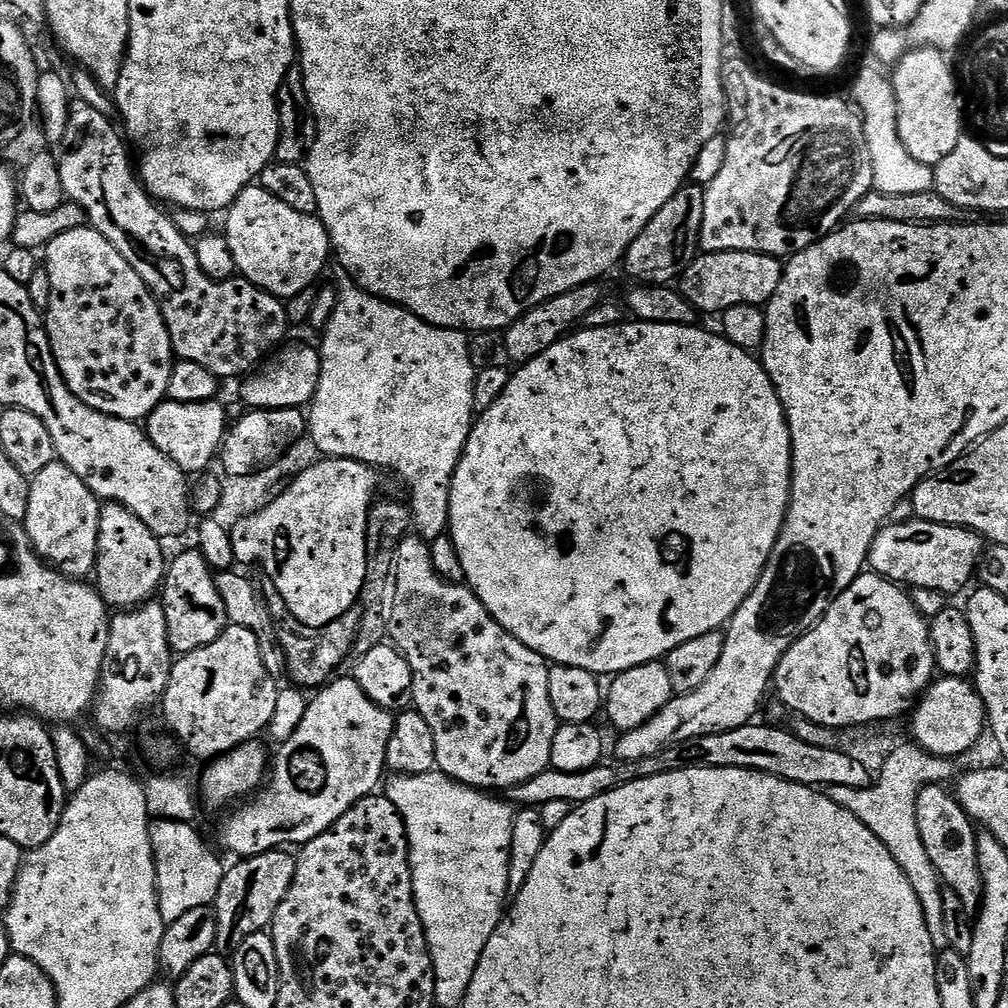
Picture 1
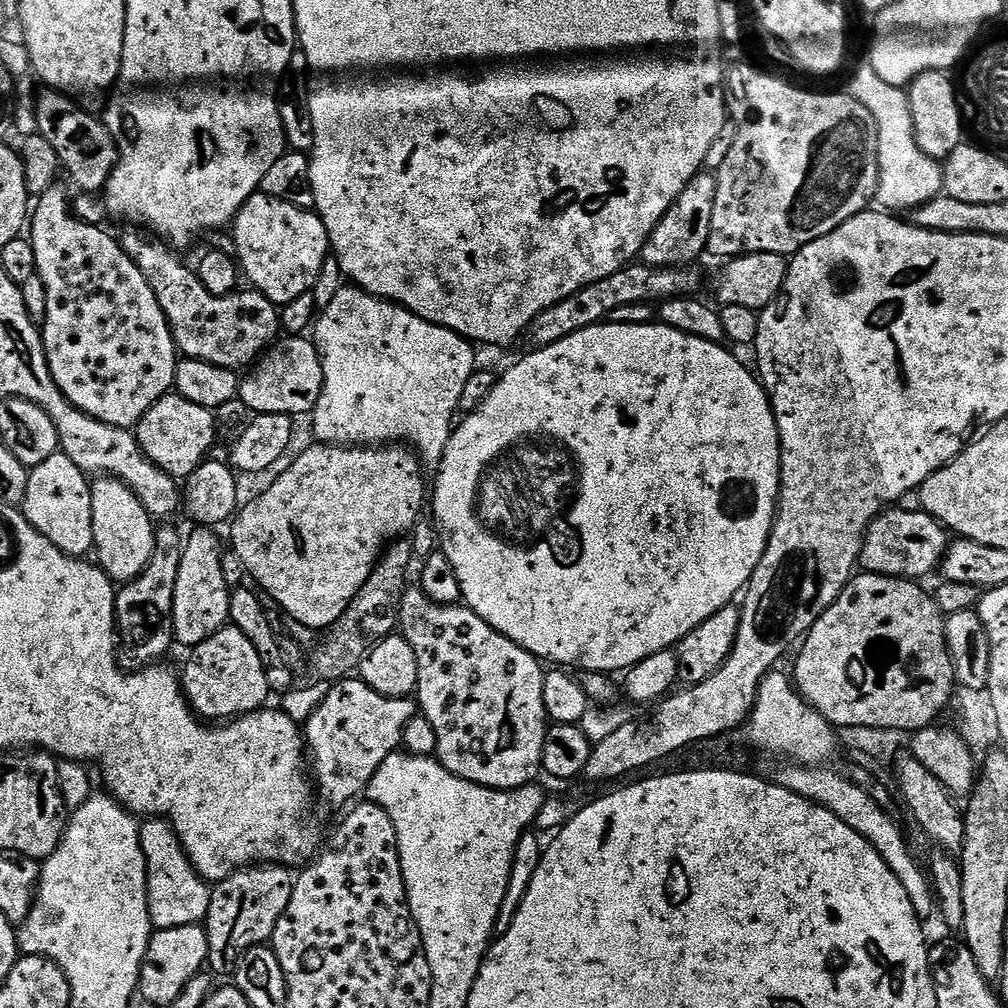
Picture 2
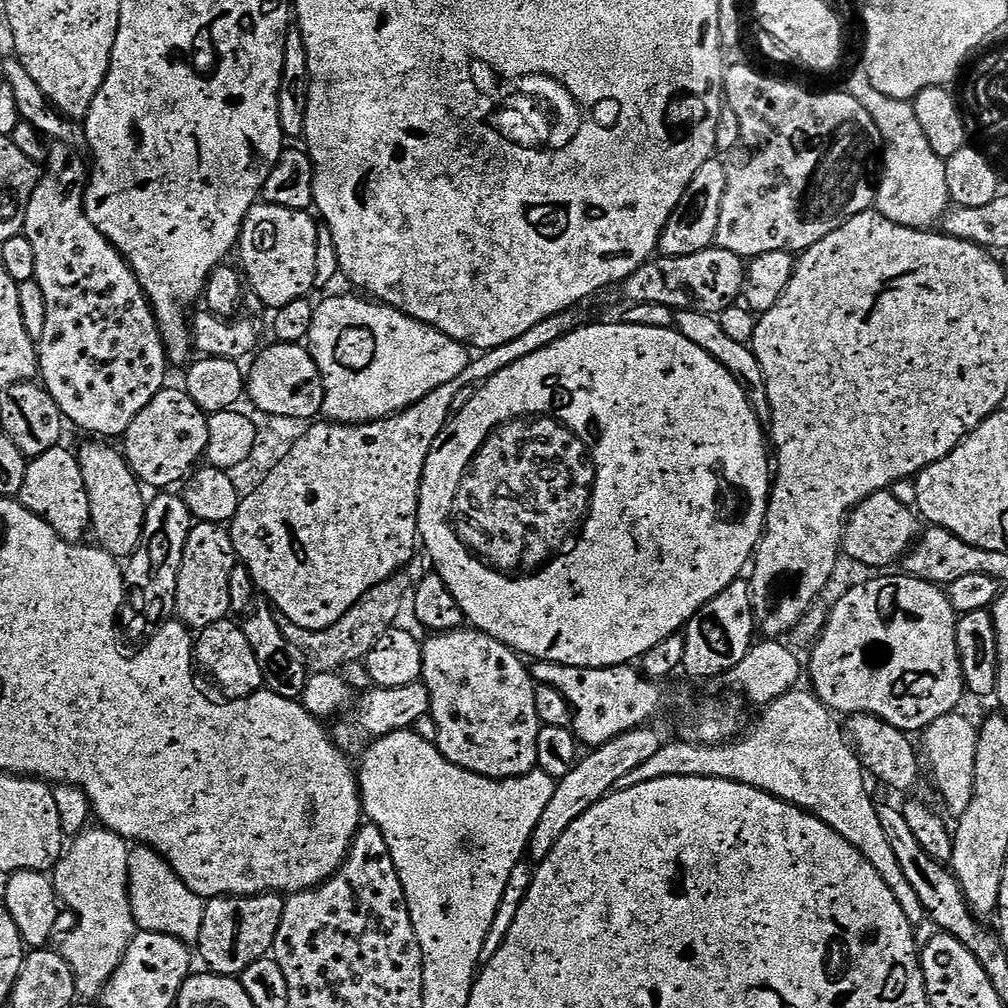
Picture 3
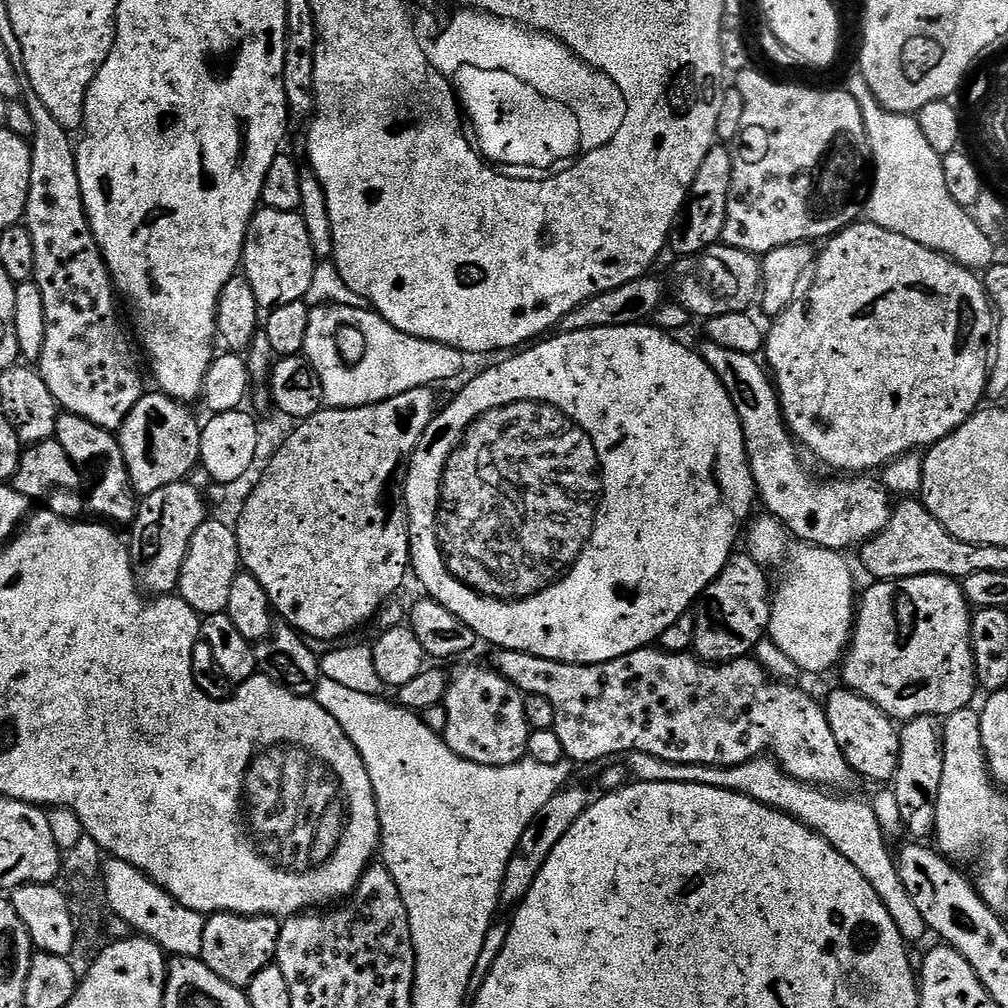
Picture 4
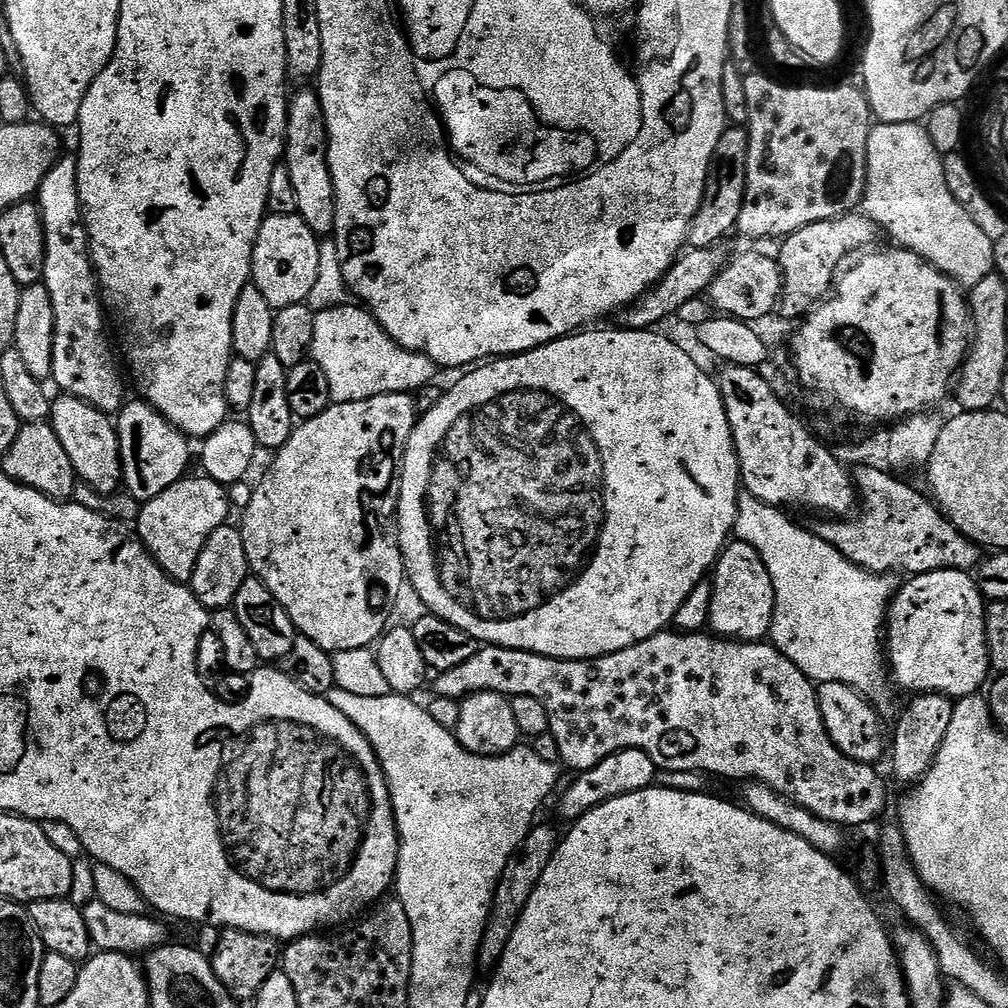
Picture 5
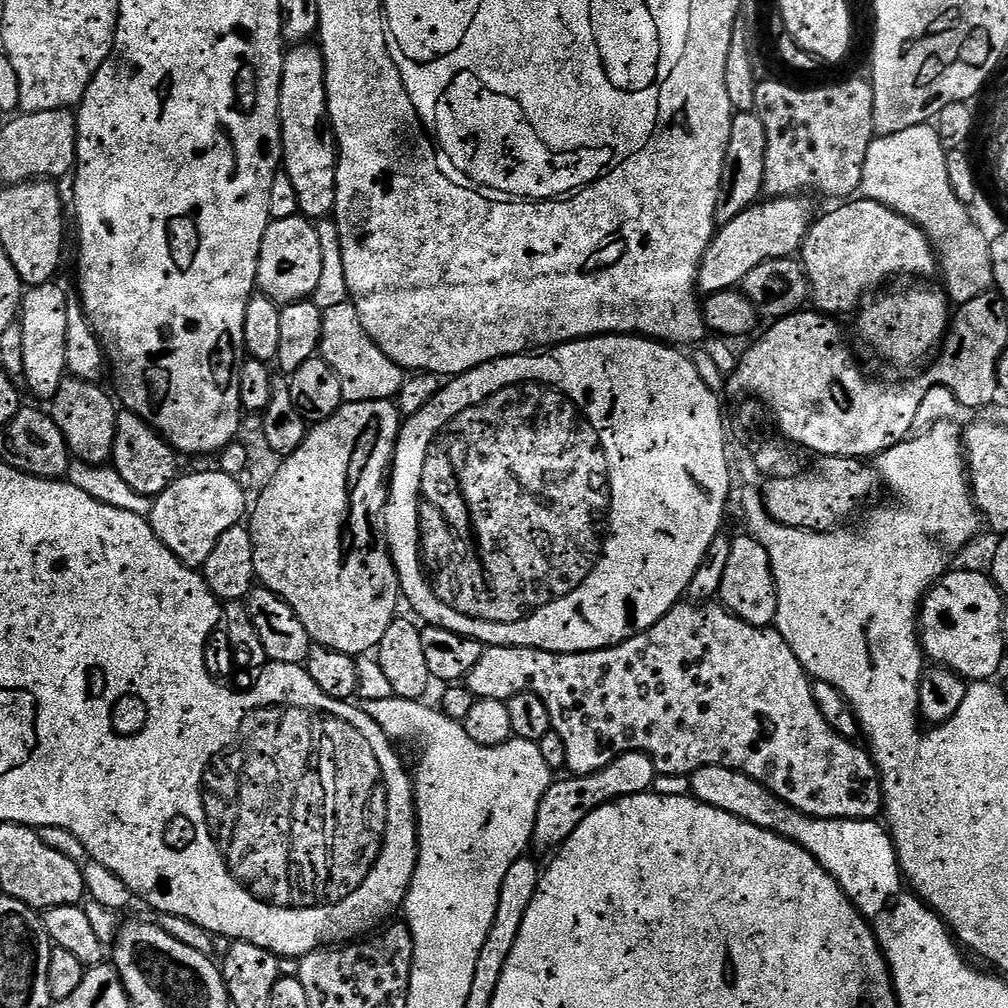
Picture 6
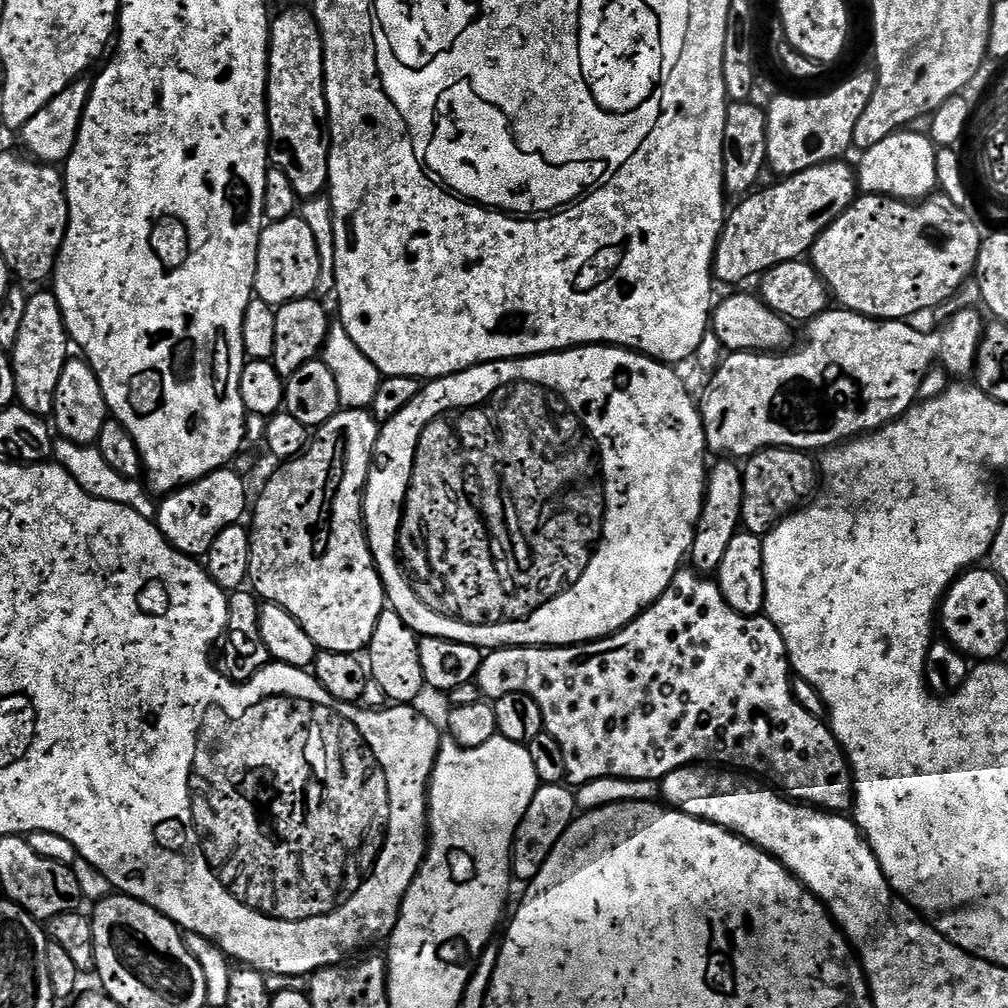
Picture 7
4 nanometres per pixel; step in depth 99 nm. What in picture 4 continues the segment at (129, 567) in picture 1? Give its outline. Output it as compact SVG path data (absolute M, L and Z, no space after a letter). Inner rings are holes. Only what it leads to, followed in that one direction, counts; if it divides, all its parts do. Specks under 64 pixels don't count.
M72 412L57 415L54 438L64 447L77 469L85 477L92 476L92 489L88 496L86 492L86 504L100 515L97 517L113 525L131 525L138 511L138 496L132 487L132 479L128 476L128 468L124 465L119 439L109 429L99 428L94 422L75 416Z

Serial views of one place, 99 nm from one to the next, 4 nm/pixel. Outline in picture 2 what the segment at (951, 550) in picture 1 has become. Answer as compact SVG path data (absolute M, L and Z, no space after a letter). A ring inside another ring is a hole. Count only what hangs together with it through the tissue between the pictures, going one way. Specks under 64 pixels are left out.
M892 506L881 512L864 533L864 548L858 564L873 576L898 576L916 582L921 579L919 576L928 576L939 569L949 543L950 536L944 525L927 512L907 513Z

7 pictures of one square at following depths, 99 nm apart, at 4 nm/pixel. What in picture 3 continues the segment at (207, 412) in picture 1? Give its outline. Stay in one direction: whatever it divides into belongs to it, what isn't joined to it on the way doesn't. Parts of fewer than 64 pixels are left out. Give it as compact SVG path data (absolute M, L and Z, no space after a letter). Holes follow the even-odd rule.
M165 386L130 422L122 437L122 451L141 485L152 490L168 490L185 479L197 467L196 459L207 450L209 417L195 404L183 387Z

